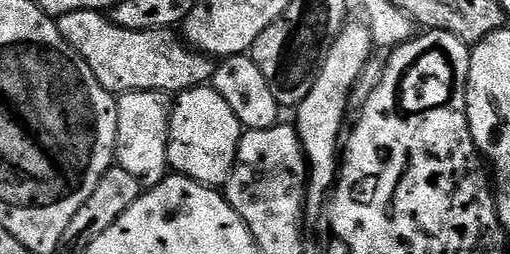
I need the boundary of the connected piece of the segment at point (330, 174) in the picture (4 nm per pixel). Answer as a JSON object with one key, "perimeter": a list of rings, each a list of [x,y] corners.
{"perimeter":[[[347,22],[342,25],[342,32],[336,38],[332,50],[328,50],[328,58],[324,62],[324,66],[312,86],[312,94],[308,94],[308,98],[304,98],[304,102],[300,102],[296,109],[296,115],[298,115],[296,127],[300,134],[300,142],[302,143],[302,149],[306,155],[308,165],[308,175],[306,177],[306,223],[310,226],[314,226],[314,223],[321,216],[323,219],[324,209],[328,204],[328,195],[335,187],[338,169],[340,167],[340,141],[344,136],[342,123],[346,120],[346,111],[352,108],[352,97],[356,82],[360,78],[364,66],[372,59],[376,52],[374,35],[370,33],[369,24],[365,22],[357,23]]]}

